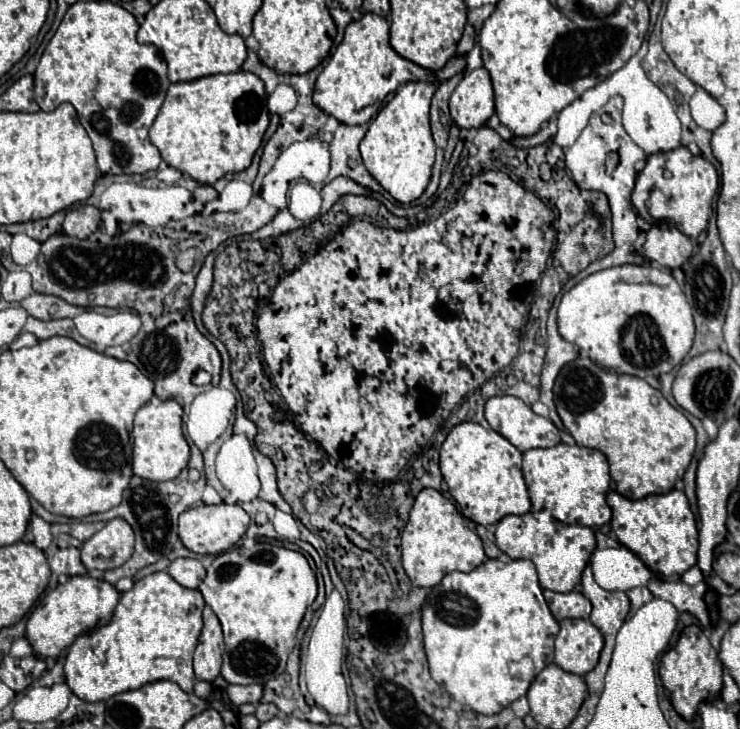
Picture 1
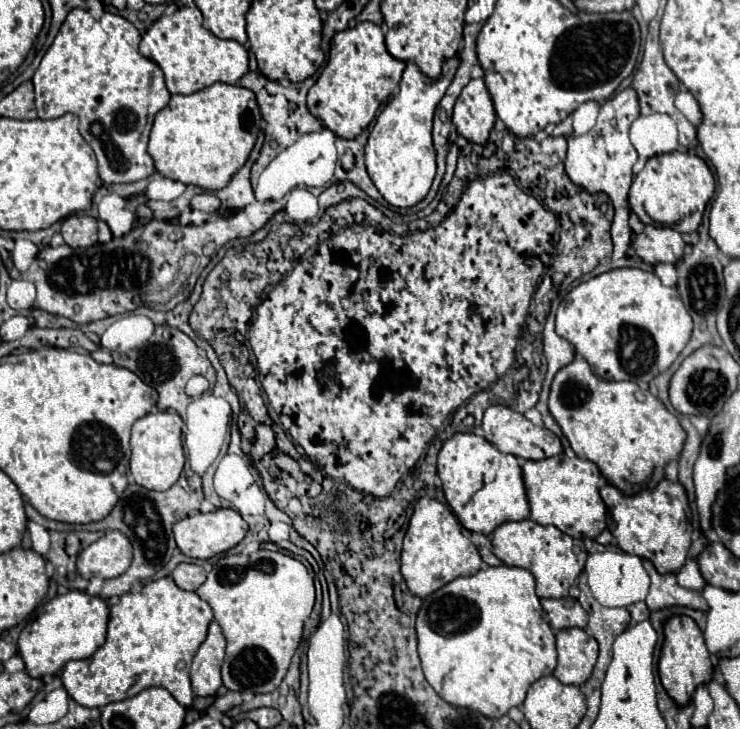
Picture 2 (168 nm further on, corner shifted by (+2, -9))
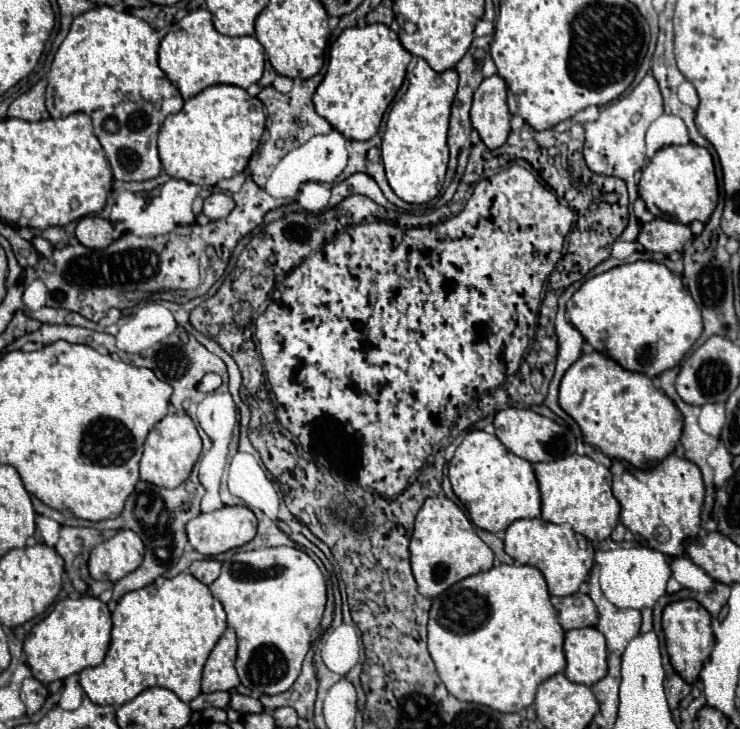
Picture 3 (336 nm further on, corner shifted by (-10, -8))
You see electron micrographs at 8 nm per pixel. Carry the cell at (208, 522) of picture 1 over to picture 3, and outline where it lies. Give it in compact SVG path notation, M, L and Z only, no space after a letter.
M242 505L200 513L186 525L190 545L202 555L218 555L242 547L256 535L256 515Z

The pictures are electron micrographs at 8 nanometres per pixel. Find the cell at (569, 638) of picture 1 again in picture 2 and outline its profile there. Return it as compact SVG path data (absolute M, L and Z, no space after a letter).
M566 628L556 634L556 650L558 666L554 676L562 684L584 684L590 678L598 658L598 642L582 628Z

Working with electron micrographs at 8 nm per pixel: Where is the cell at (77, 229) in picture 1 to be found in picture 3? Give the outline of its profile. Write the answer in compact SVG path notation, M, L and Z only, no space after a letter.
M82 217L76 225L78 241L88 249L102 249L112 243L112 223L102 217Z

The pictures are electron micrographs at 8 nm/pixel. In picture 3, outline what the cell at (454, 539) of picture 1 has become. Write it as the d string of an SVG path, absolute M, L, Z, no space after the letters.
M438 495L426 499L416 517L414 533L410 539L410 561L418 591L426 597L438 597L460 579L488 571L492 567L494 555L490 547L476 535L474 525L464 515L464 511L448 497Z

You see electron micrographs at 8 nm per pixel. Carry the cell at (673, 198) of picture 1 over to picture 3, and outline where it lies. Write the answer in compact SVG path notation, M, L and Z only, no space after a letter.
M694 143L672 145L660 149L650 163L642 169L638 193L648 207L658 207L670 219L690 225L692 221L706 223L718 205L718 181L714 173L714 161L708 149Z

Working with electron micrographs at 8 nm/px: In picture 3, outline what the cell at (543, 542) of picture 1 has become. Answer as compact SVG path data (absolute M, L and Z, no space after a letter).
M518 519L506 529L504 537L504 551L518 563L534 565L542 571L544 579L548 581L550 595L572 595L580 589L584 579L588 577L592 565L594 565L594 547L592 543L574 533L568 523L554 525L544 519Z

